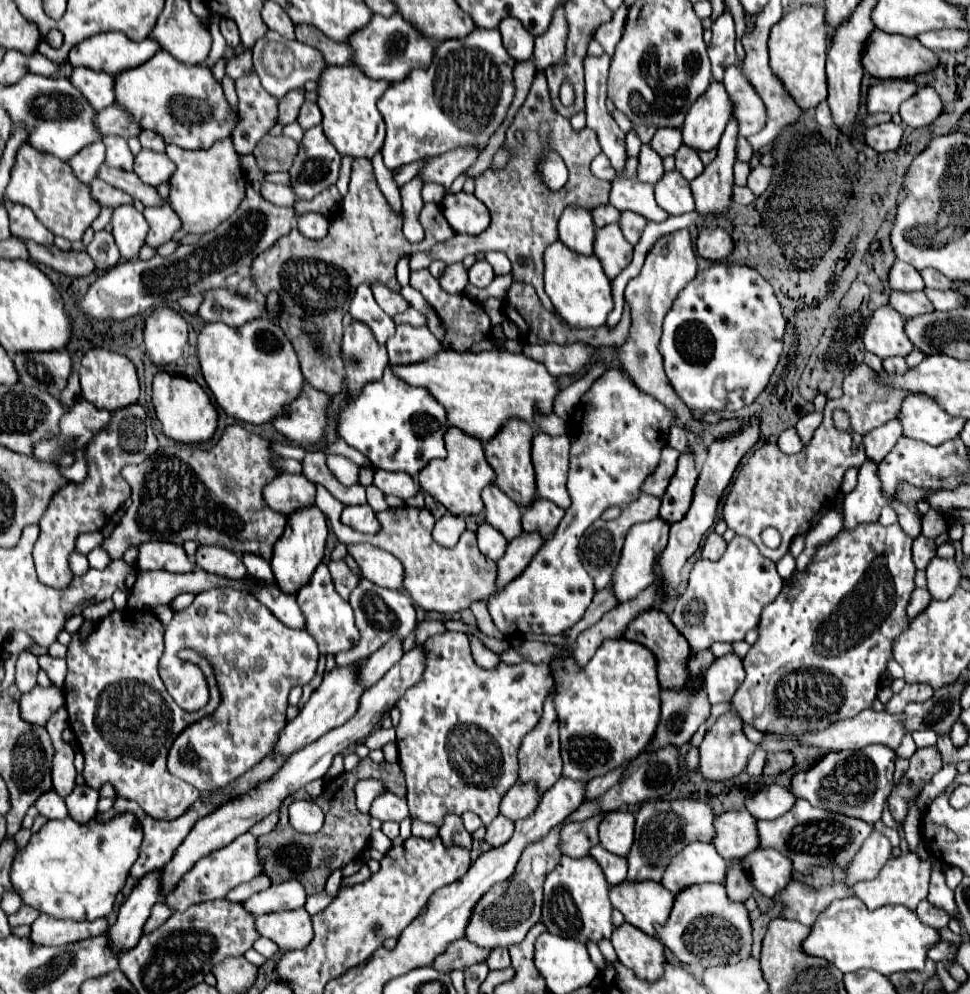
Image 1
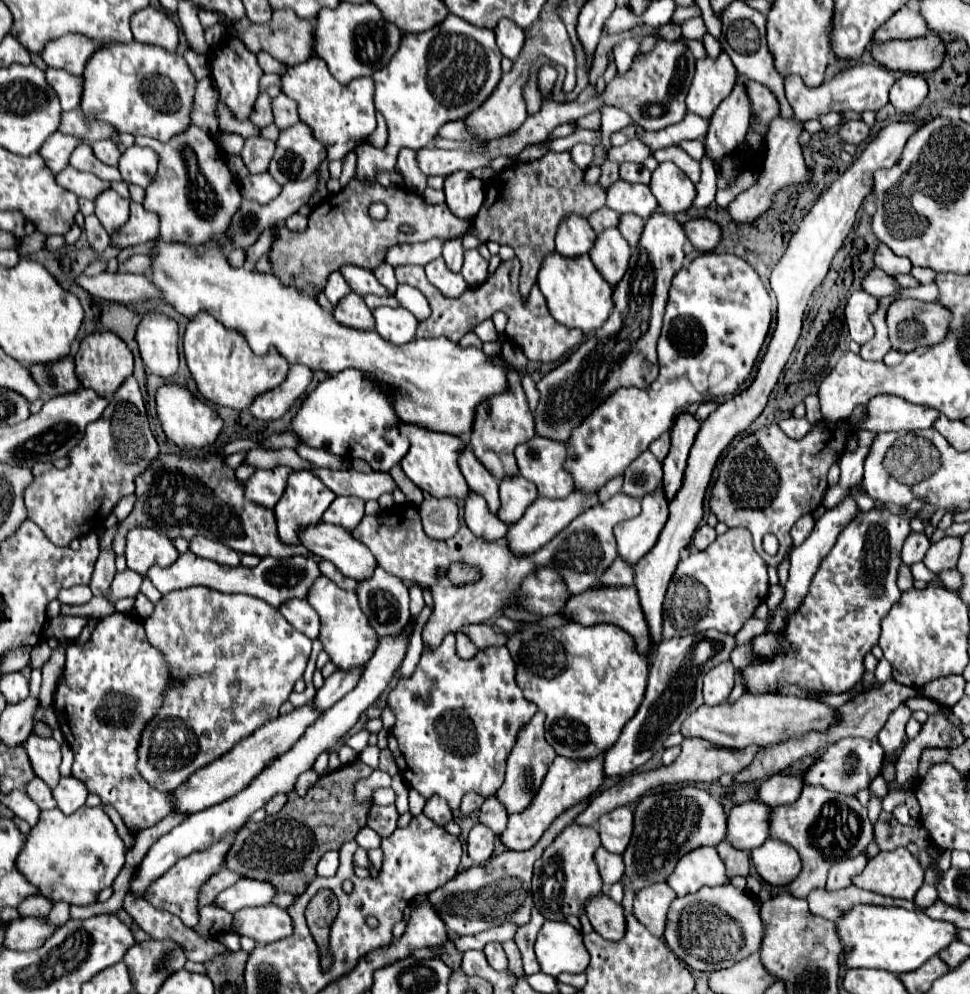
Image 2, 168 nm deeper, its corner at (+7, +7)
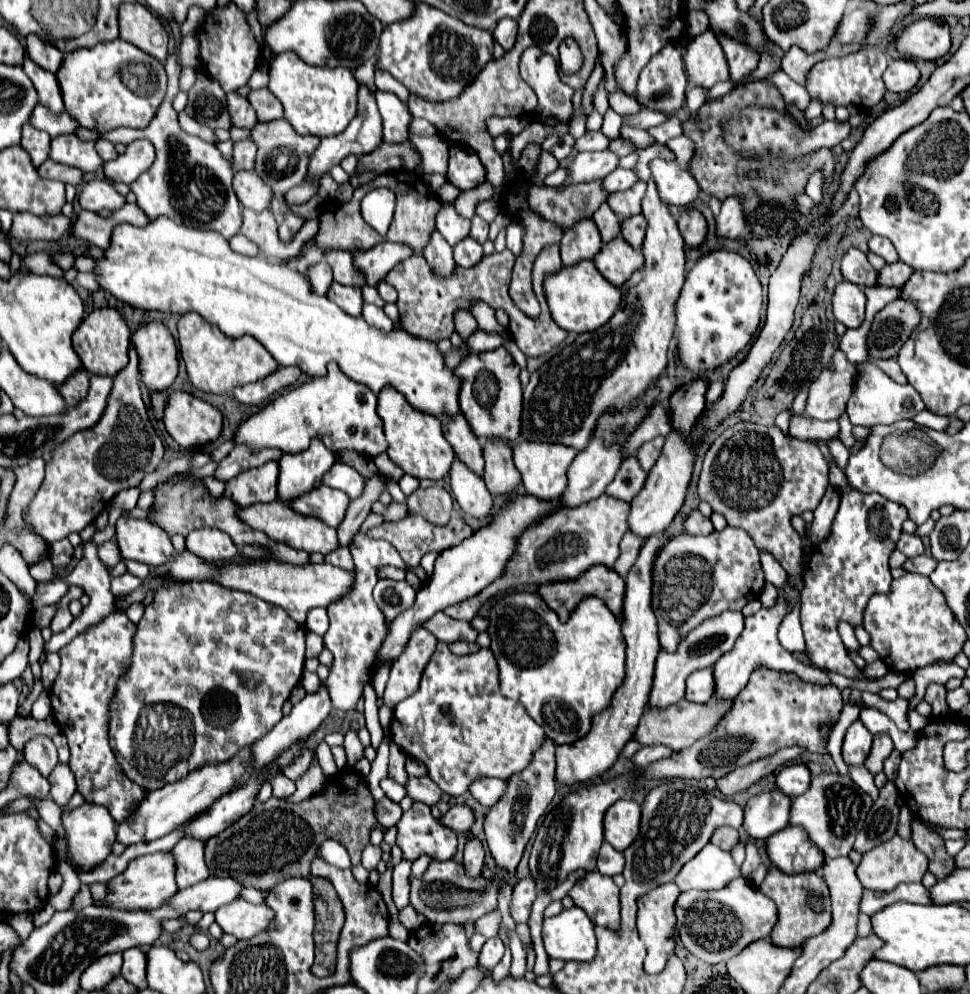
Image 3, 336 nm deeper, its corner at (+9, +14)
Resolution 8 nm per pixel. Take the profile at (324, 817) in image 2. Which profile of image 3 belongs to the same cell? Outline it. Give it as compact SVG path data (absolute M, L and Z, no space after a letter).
M354 770L338 772L326 780L324 792L310 796L300 804L286 804L276 800L276 808L268 804L252 808L240 820L230 824L220 836L212 836L206 842L206 864L212 876L232 876L246 888L268 892L278 882L288 878L308 876L310 860L324 840L340 842L352 860L352 866L360 864L362 850L370 844L370 832L378 826L374 814L374 798Z

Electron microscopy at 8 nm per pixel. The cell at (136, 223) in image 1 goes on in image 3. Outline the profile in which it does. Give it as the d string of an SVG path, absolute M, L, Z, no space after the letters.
M90 180L84 184L82 192L78 194L78 202L84 210L100 212L104 208L118 210L124 206L124 196L116 192L116 188L106 180Z

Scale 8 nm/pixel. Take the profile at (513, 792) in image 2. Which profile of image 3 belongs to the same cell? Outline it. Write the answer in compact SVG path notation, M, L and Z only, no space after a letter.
M546 740L542 750L538 750L534 754L532 764L524 772L518 772L508 778L508 792L500 798L500 804L492 806L490 812L486 814L484 832L486 832L488 850L490 850L496 866L506 874L512 874L516 870L516 866L522 858L522 852L524 852L532 832L536 830L538 818L544 814L546 806L552 802L552 798L556 794L554 750L556 750L556 744L552 740Z

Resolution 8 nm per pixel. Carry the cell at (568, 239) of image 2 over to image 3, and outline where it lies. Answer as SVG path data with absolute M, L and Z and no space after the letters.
M584 218L576 222L574 228L566 230L560 240L560 248L562 248L564 266L574 266L582 260L594 260L596 252L600 252L602 248L600 232L594 220Z

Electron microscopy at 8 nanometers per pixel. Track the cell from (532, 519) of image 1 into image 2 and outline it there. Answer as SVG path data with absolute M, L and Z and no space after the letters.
M522 475L502 479L500 483L502 507L498 511L498 517L506 525L512 525L524 515L524 509L528 509L536 499L538 499L538 489L534 487L534 483L530 483Z

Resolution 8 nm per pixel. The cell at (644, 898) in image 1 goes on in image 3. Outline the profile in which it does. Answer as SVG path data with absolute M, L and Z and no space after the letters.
M670 882L670 884L664 884L660 888L654 888L652 892L640 896L640 900L638 900L638 932L646 944L646 950L648 950L646 960L644 960L644 970L648 974L662 972L666 968L668 958L674 954L674 946L676 946L676 940L674 940L674 926L676 926L674 904L676 904L678 896L680 896L680 888L674 882Z

